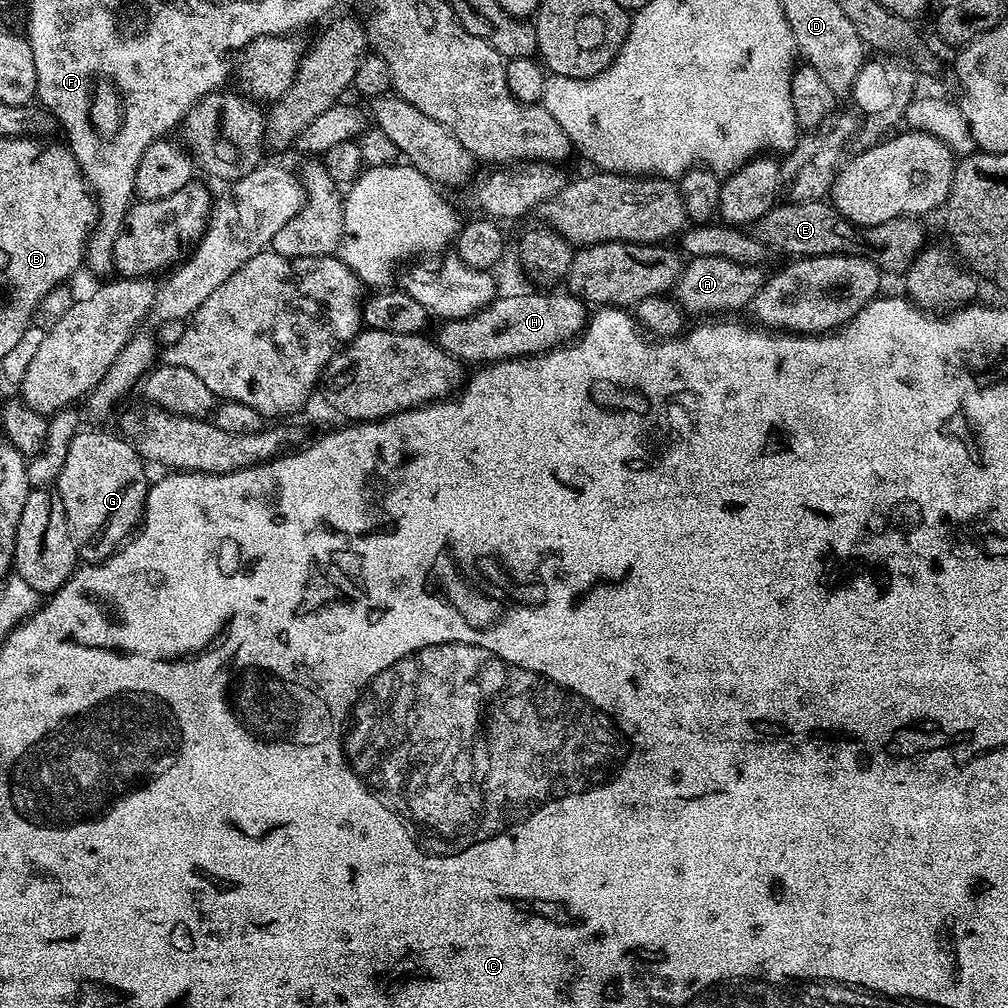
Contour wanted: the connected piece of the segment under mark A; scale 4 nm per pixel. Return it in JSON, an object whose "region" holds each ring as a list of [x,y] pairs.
{"region":[[[693,256],[681,267],[680,279],[674,285],[674,299],[685,313],[736,314],[739,308],[747,309],[766,281],[763,267],[739,264],[726,258]]]}

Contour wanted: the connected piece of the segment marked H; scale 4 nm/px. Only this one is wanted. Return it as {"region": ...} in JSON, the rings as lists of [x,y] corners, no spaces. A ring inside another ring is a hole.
{"region":[[[564,290],[532,291],[536,292],[525,296],[501,295],[472,316],[443,321],[440,333],[434,336],[435,343],[465,365],[483,366],[497,360],[513,360],[515,356],[549,352],[583,332],[590,315],[584,301]]]}

